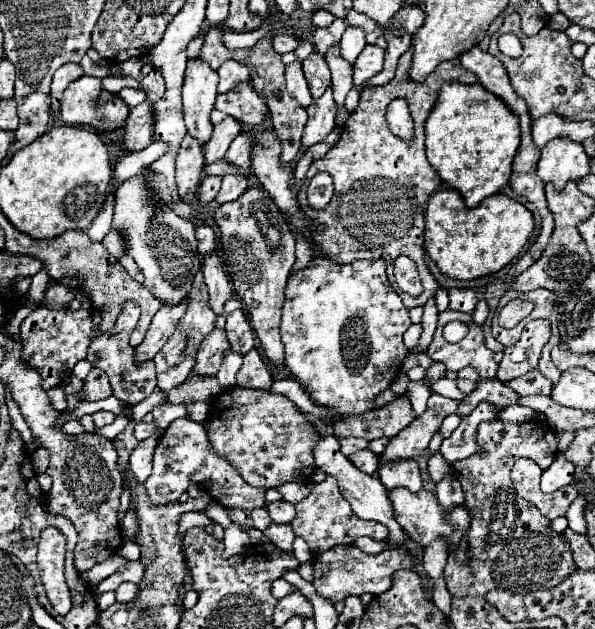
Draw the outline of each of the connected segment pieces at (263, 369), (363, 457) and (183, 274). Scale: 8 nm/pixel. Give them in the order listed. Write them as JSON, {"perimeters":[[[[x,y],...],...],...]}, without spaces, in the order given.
{"perimeters":[[[[250,350],[244,356],[244,364],[236,374],[236,386],[240,388],[254,388],[254,390],[270,390],[272,386],[272,374],[268,370],[268,366],[264,364],[262,356],[258,354],[258,350]]],[[[360,450],[360,452],[356,452],[356,454],[350,456],[350,462],[352,462],[356,468],[360,468],[362,472],[366,472],[366,474],[376,474],[378,464],[380,464],[378,460],[380,460],[380,458],[378,458],[376,454],[368,452],[368,450]]],[[[144,170],[142,174],[130,178],[116,190],[116,210],[112,226],[118,228],[128,244],[128,254],[136,260],[144,272],[144,288],[150,290],[162,304],[178,304],[190,290],[190,284],[198,268],[198,250],[194,224],[186,218],[176,216],[164,206],[152,202],[152,190],[146,186]]]]}

